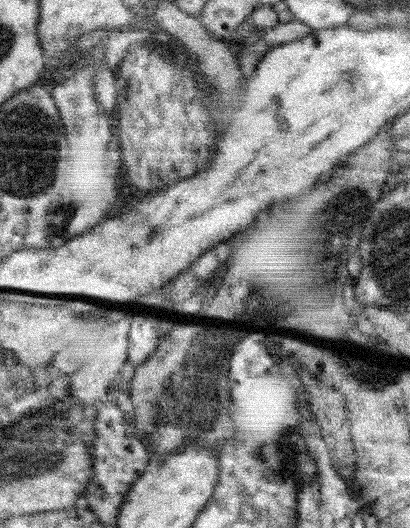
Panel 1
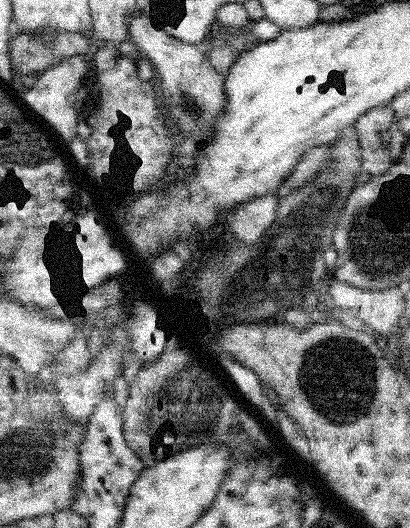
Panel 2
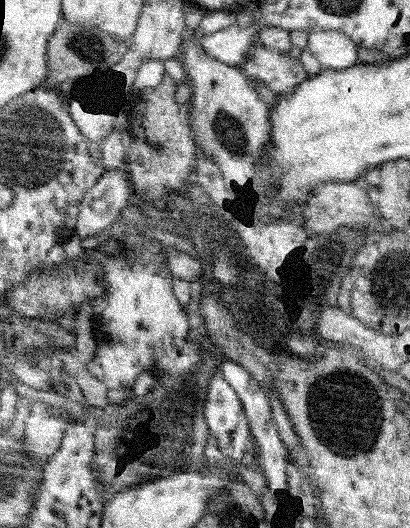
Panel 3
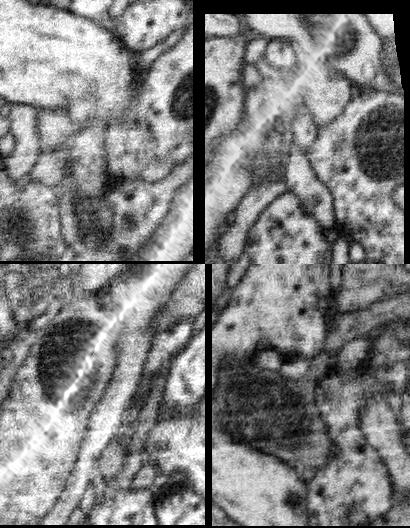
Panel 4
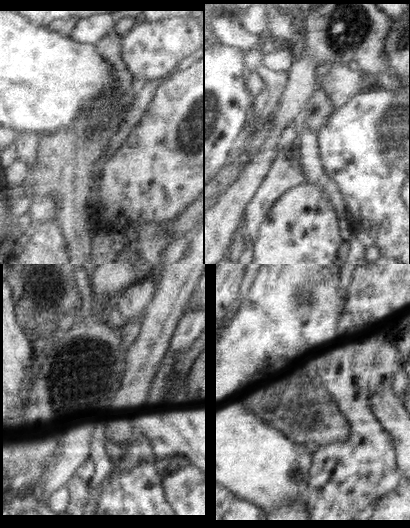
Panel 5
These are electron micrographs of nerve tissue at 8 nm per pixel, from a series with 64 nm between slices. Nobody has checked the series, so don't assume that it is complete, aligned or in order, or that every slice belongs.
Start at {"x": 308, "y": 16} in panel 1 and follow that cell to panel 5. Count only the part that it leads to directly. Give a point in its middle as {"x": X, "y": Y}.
{"x": 87, "y": 31}

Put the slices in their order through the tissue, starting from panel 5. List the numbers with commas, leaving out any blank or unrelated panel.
5, 4, 3, 2, 1

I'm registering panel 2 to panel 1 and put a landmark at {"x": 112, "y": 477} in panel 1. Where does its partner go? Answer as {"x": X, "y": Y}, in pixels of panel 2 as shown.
{"x": 107, "y": 485}

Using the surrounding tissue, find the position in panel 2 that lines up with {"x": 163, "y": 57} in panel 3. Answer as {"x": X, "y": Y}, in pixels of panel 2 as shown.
{"x": 119, "y": 42}

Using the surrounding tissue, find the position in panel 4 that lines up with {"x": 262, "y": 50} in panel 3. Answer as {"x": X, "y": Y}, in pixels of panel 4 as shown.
{"x": 166, "y": 4}

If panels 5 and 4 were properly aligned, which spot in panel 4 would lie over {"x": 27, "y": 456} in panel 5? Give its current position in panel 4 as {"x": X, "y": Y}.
{"x": 28, "y": 501}

